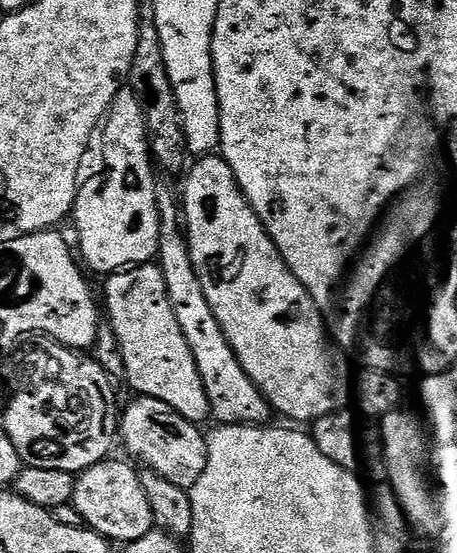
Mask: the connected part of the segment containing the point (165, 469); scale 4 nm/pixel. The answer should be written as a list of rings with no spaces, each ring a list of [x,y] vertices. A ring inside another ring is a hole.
[[[140,396],[132,400],[134,402],[121,414],[121,442],[125,445],[126,452],[130,454],[128,457],[138,458],[145,470],[154,470],[159,477],[171,484],[182,488],[193,486],[205,467],[205,440],[202,431],[197,431],[200,429],[194,423],[179,417],[170,406],[159,400]]]

